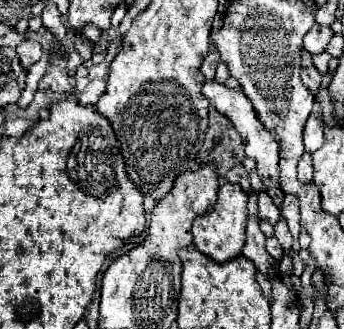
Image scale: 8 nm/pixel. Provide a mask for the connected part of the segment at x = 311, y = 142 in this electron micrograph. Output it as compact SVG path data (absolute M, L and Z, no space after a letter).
M314 106L314 112L310 114L306 126L304 126L304 144L308 152L316 152L324 144L324 122L320 106Z

